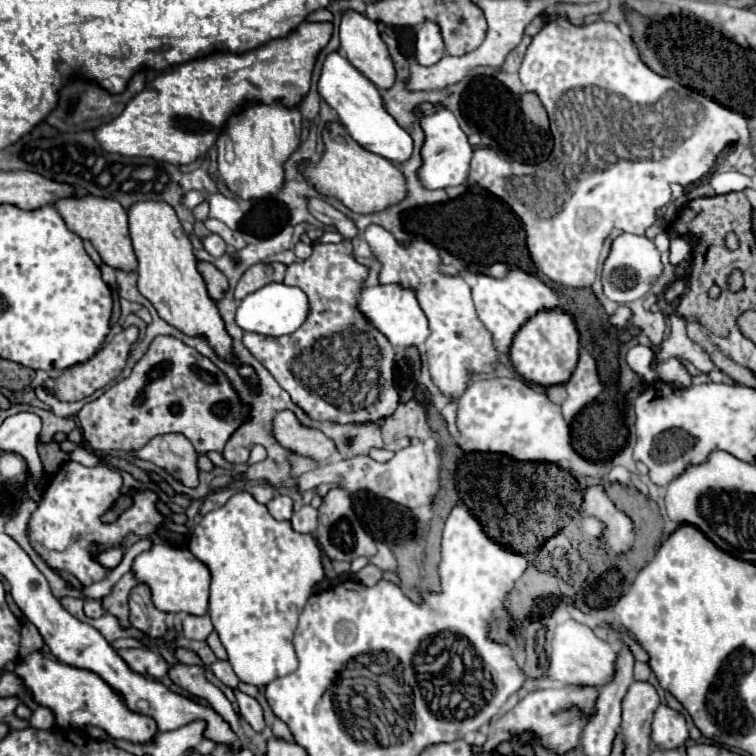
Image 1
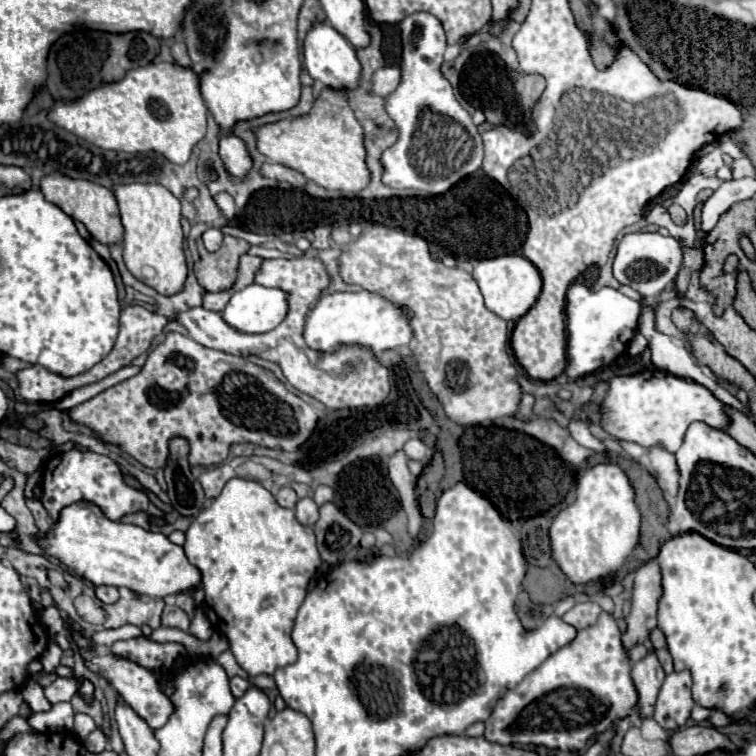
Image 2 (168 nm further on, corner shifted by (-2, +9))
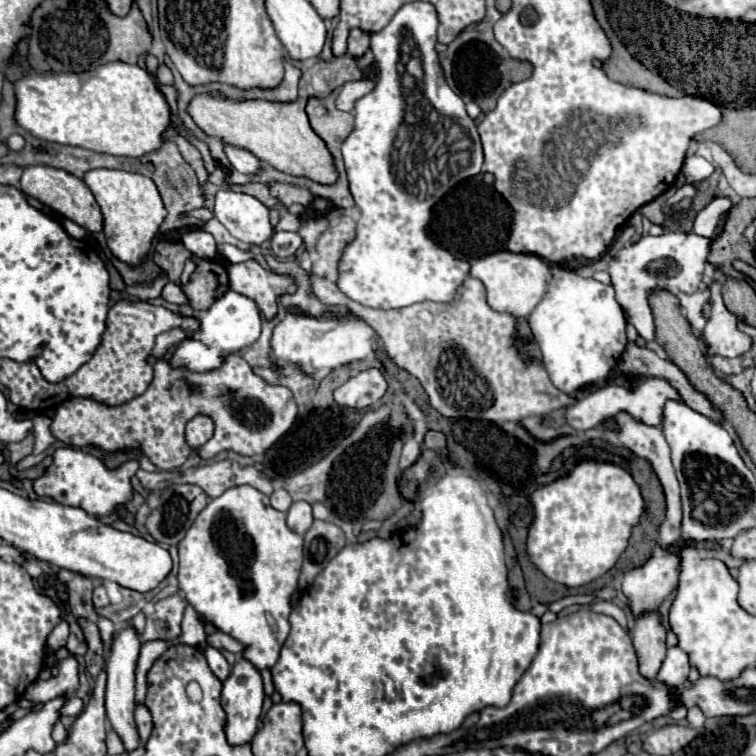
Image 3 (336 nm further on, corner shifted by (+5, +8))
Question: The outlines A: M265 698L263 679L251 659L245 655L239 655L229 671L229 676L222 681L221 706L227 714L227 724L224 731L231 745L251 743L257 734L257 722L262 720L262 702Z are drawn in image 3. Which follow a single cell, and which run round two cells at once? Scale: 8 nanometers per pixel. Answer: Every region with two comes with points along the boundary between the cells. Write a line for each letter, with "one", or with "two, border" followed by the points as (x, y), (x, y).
A: one

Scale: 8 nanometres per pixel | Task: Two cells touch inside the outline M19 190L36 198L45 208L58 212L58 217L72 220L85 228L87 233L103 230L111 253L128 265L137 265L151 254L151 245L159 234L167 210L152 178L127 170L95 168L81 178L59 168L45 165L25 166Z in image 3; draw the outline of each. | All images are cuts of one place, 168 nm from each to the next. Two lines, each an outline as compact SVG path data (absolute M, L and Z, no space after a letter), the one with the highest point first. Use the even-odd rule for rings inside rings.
M45 165L25 166L21 174L19 190L22 190L25 196L28 195L42 202L46 209L50 206L54 212L58 212L56 216L69 218L78 226L82 226L88 234L103 230L103 217L94 194L90 192L88 186L85 186L81 178L66 170Z
M95 168L82 176L103 217L103 232L111 253L128 265L137 265L151 254L151 245L159 234L160 225L167 216L167 210L160 197L158 187L152 178L127 170Z

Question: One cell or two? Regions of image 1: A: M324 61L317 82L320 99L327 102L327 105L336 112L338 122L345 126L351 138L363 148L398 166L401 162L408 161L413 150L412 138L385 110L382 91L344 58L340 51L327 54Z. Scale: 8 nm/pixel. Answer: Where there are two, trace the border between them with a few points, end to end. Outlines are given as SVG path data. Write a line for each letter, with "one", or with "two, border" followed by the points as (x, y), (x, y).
A: one

